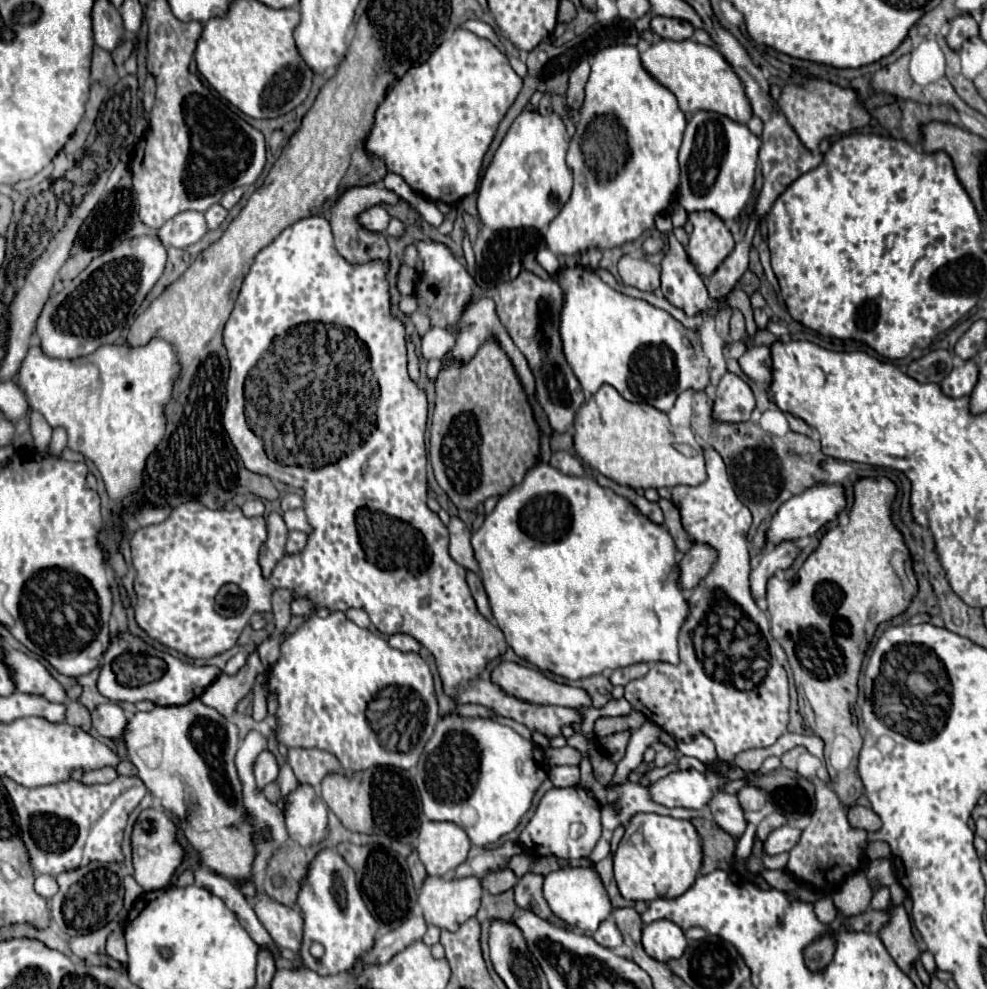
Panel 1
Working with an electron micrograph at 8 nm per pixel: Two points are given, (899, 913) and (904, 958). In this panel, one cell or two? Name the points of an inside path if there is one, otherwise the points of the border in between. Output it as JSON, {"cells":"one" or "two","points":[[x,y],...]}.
{"cells":"one","points":[[896,936]]}

